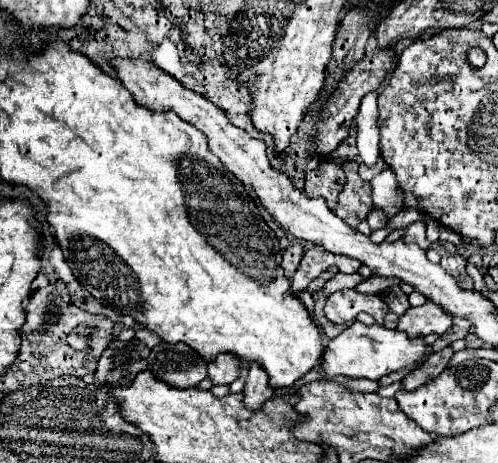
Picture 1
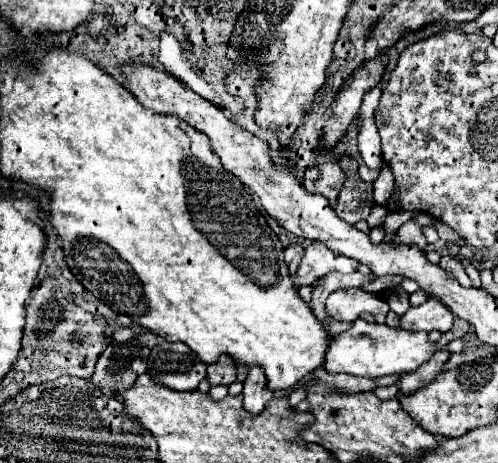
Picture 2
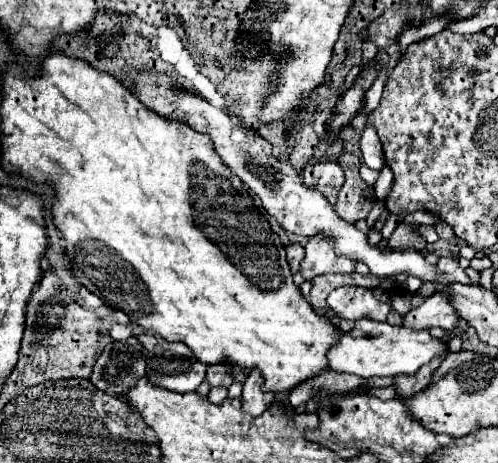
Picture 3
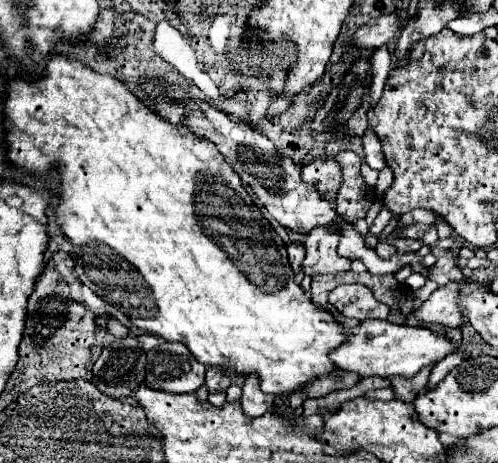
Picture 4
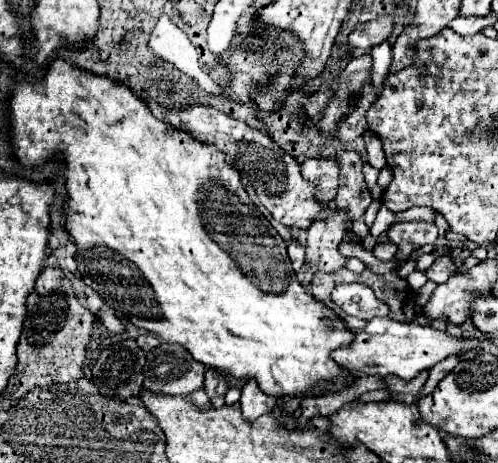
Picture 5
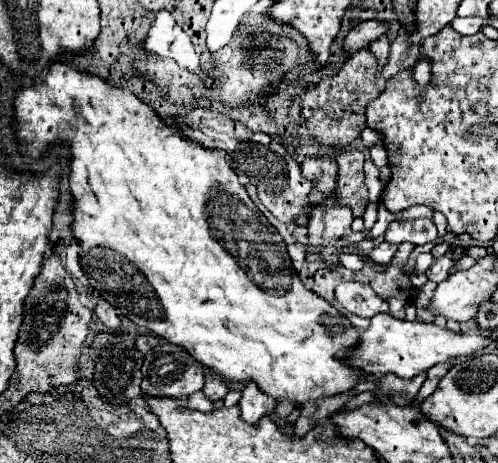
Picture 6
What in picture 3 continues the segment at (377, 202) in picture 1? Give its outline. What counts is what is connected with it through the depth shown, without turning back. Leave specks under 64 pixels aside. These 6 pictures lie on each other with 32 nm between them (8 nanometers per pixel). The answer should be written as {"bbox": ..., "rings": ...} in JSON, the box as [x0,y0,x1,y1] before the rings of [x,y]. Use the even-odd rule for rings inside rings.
{"bbox":[374,166,394,202],"rings":[[[384,166],[384,168],[380,170],[380,176],[378,176],[376,184],[374,184],[374,194],[376,194],[376,200],[380,200],[380,202],[384,202],[384,200],[386,200],[388,192],[390,192],[390,188],[392,188],[392,182],[394,182],[392,170],[390,170],[388,166]]]}

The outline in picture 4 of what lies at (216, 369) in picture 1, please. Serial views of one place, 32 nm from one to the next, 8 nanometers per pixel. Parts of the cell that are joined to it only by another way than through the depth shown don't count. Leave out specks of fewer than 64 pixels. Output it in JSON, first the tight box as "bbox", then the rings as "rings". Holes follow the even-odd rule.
{"bbox":[206,366,232,392],"rings":[[[210,366],[210,368],[206,370],[206,384],[208,384],[208,390],[214,392],[214,390],[226,390],[232,382],[230,382],[228,374],[226,374],[222,368]]]}

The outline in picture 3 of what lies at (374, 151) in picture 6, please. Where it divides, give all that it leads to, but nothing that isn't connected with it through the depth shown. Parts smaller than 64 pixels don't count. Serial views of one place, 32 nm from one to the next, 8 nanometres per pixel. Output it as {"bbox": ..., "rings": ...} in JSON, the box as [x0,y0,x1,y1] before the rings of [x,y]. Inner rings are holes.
{"bbox":[360,120,384,170],"rings":[[[366,120],[366,126],[360,134],[360,150],[362,150],[362,160],[368,168],[382,170],[382,166],[384,166],[382,146],[380,146],[380,138],[376,134],[376,128],[372,128],[370,120]]]}

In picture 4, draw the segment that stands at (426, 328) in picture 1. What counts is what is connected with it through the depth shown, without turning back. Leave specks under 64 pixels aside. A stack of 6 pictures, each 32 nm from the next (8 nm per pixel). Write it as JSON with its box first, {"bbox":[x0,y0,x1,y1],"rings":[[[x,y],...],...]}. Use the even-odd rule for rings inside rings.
{"bbox":[406,282,464,328],"rings":[[[450,282],[438,288],[418,310],[412,310],[406,316],[408,326],[430,326],[442,324],[446,328],[456,328],[464,322],[464,316],[458,306],[458,282]]]}

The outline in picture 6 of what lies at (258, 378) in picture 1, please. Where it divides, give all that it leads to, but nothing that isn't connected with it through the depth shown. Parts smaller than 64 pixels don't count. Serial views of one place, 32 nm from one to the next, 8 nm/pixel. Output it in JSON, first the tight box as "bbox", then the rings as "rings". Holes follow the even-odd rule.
{"bbox":[238,382,276,424],"rings":[[[254,382],[246,384],[238,404],[240,404],[240,410],[242,410],[242,418],[248,424],[256,424],[262,416],[270,414],[276,408],[276,400],[266,396],[264,392],[260,392],[260,388]]]}

